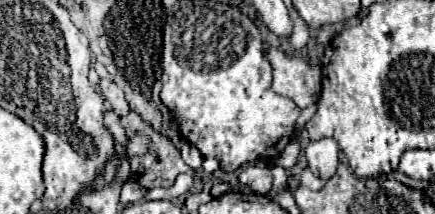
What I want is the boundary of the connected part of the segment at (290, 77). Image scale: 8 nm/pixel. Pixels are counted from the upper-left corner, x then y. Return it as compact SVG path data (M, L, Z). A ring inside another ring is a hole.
M278 49L266 51L268 61L274 69L272 89L280 95L290 97L300 109L312 105L320 93L320 67L310 67L298 57L286 57Z

